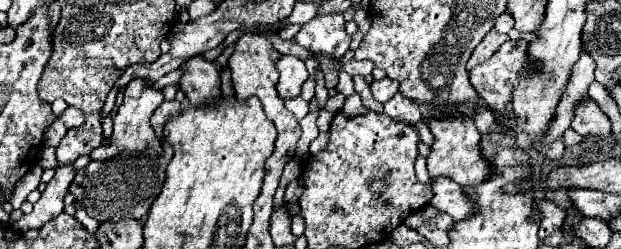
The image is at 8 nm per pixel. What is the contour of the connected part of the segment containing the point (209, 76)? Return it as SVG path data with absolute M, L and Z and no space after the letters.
M192 56L182 66L180 86L192 104L210 104L218 96L220 70L204 56Z

